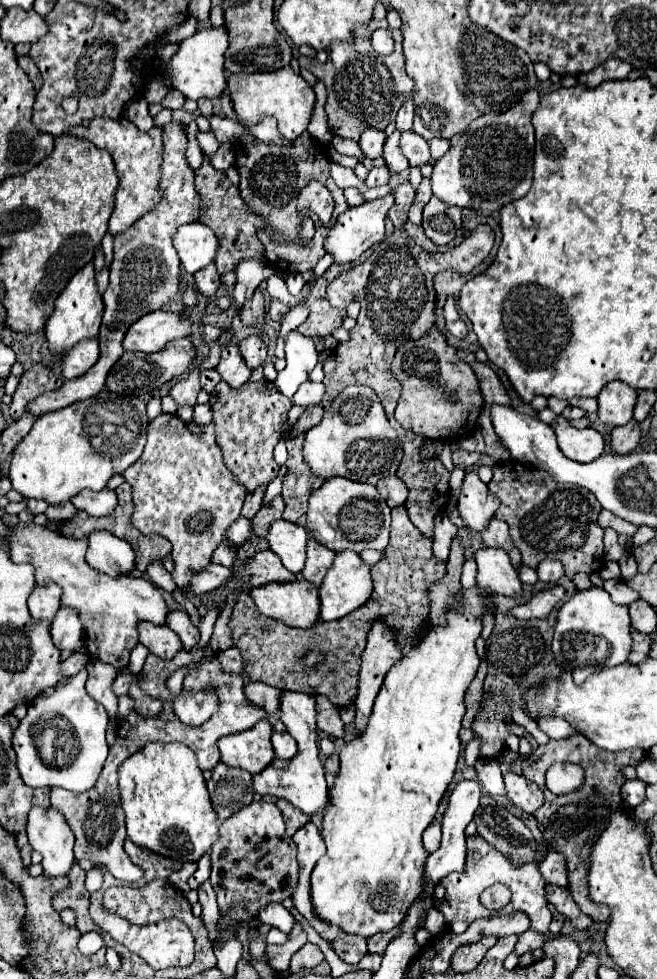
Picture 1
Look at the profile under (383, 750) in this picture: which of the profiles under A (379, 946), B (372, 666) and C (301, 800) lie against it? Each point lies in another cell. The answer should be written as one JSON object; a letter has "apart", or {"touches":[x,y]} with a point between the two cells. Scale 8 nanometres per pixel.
{"A":{"touches":[382,932]},"B":{"touches":[377,695]},"C":{"touches":[329,799]}}

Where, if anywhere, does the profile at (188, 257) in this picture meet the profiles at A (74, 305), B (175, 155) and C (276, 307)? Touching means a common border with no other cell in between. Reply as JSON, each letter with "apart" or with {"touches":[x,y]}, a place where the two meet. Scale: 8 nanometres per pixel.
{"A":"apart","B":{"touches":[175,246]},"C":"apart"}

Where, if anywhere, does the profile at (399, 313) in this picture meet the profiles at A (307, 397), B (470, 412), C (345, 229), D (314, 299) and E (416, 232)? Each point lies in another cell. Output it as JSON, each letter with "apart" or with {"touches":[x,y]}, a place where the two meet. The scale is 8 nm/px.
{"A":{"touches":[321,398]},"B":{"touches":[395,377]},"C":{"touches":[393,202]},"D":{"touches":[343,271]},"E":{"touches":[416,243]}}

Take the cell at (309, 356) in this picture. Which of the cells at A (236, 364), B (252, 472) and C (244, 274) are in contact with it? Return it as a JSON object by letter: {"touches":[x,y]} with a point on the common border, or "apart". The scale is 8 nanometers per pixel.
{"A":"apart","B":{"touches":[280,392]},"C":"apart"}

